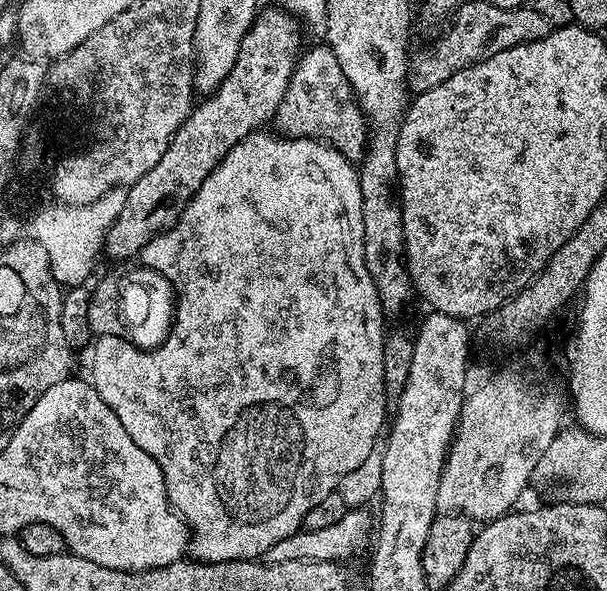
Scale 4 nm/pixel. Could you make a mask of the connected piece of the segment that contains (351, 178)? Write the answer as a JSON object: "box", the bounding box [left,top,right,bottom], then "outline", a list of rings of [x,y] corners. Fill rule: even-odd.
{"box":[89,132,389,563],"outline":[[[267,132],[250,133],[237,143],[237,147],[230,149],[209,179],[201,183],[176,225],[164,233],[156,233],[137,256],[139,261],[143,260],[144,270],[163,269],[162,280],[168,286],[172,285],[174,321],[165,340],[155,349],[139,349],[123,335],[100,337],[90,350],[89,384],[101,399],[105,399],[109,411],[121,419],[121,427],[129,431],[133,443],[157,459],[169,503],[191,530],[190,556],[200,563],[228,559],[254,561],[262,558],[273,543],[281,543],[281,539],[300,532],[311,508],[317,507],[325,495],[336,492],[341,479],[345,479],[345,475],[349,475],[349,471],[357,468],[369,451],[373,451],[373,443],[380,441],[389,417],[383,354],[385,310],[363,258],[361,187],[356,166],[328,142],[316,141],[314,137],[284,137]]]}

